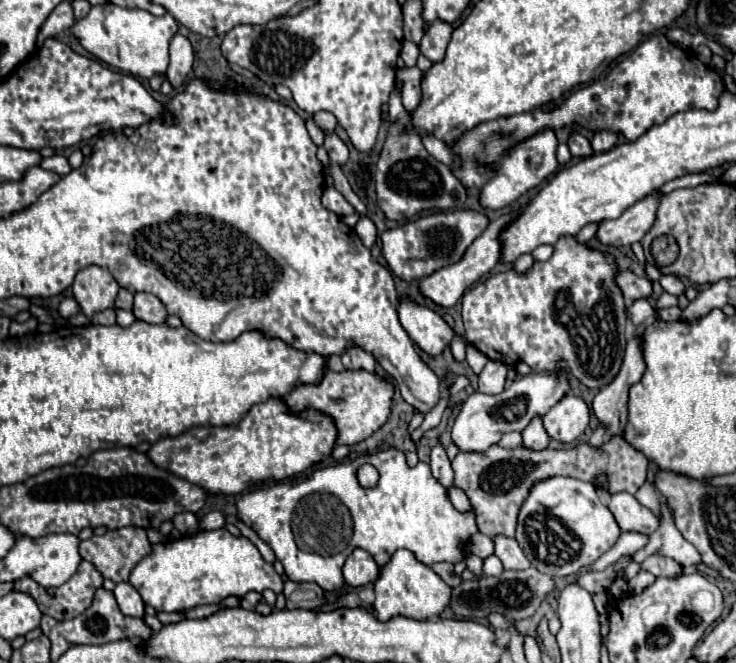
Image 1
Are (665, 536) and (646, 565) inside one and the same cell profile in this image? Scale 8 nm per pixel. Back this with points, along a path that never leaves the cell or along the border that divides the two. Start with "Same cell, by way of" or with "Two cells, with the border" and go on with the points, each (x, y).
Two cells, with the border (640, 563), (646, 557), (662, 554), (664, 557), (670, 557), (670, 559), (680, 563), (683, 568)

